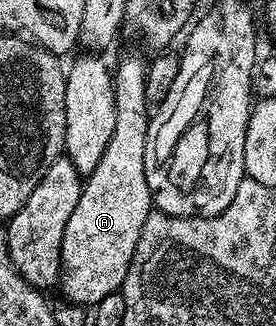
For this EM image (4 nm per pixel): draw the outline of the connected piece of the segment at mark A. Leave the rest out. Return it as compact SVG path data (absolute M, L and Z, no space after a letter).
M139 55L125 56L119 68L114 68L113 78L117 125L113 125L113 137L109 137L97 169L82 180L83 192L61 241L61 288L70 302L84 305L93 305L122 288L133 261L133 249L137 249L137 237L141 237L141 225L145 225L153 210L149 181L145 181L145 141L147 126L151 124L145 93L145 59Z

